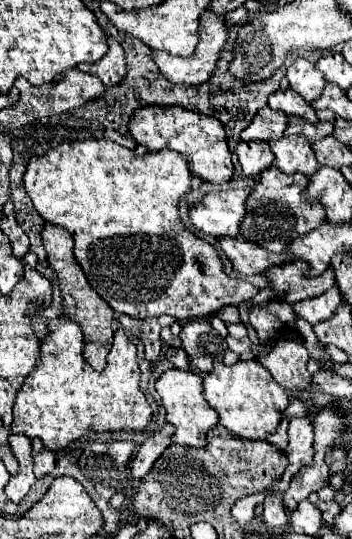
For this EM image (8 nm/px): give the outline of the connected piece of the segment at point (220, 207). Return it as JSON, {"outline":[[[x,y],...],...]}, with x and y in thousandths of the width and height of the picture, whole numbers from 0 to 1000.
{"outline":[[[636,353],[585,360],[557,382],[540,386],[540,412],[574,434],[614,442],[676,438],[676,416],[699,401],[699,367],[710,353]]]}

